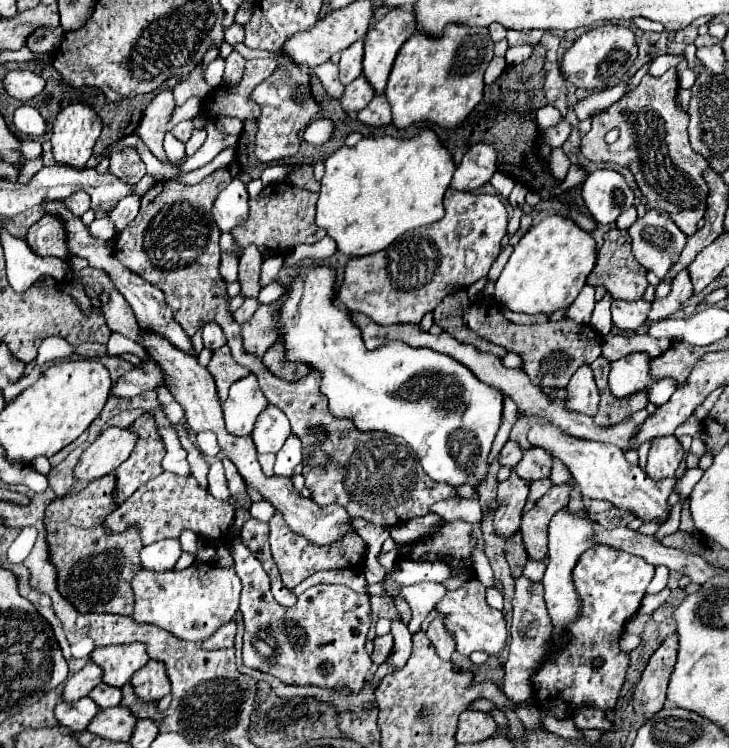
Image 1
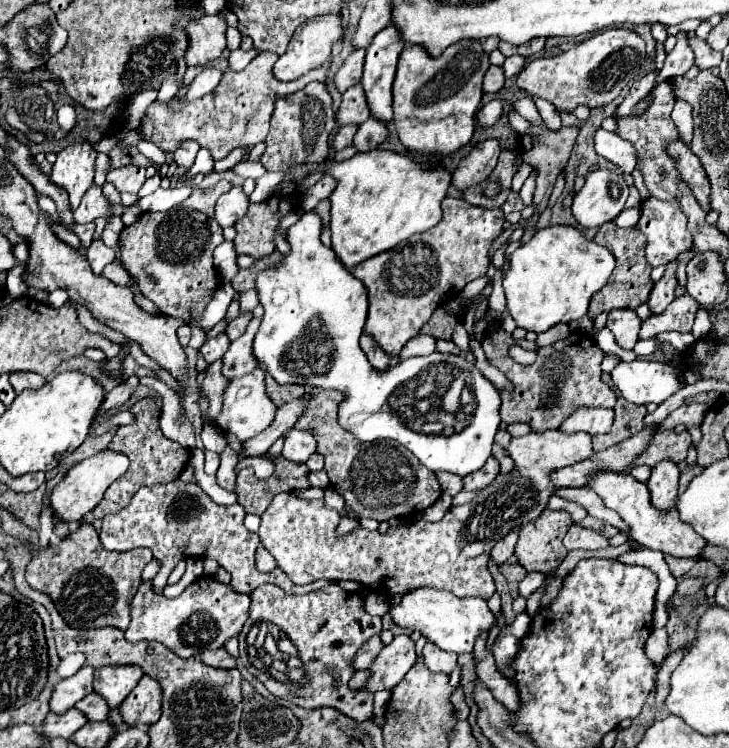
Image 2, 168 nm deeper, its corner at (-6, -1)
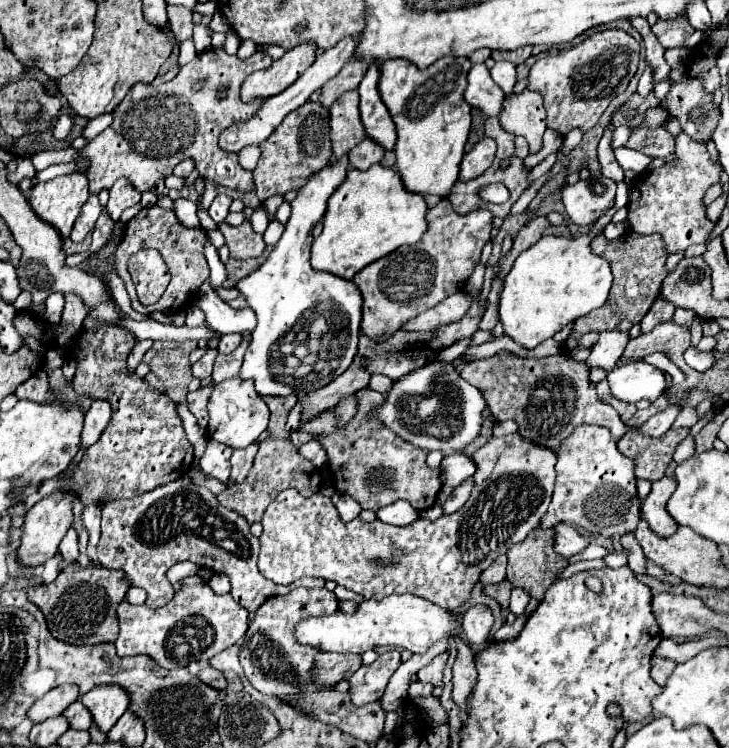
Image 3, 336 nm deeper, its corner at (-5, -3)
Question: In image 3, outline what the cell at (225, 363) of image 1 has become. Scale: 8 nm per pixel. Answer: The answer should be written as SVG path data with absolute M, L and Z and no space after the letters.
M209 383L207 387L199 387L197 391L189 393L187 395L187 405L189 405L189 411L197 417L197 423L199 427L207 427L207 399L213 391L213 383Z

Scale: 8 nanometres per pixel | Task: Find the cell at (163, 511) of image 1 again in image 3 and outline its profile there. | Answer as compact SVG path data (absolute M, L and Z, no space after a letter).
M187 475L159 485L141 497L119 499L103 505L101 541L97 545L97 553L103 567L123 569L131 585L147 591L145 605L151 609L167 605L175 595L165 573L179 561L193 561L195 565L225 573L231 579L231 595L249 613L255 613L257 607L271 595L283 595L295 587L325 587L323 579L299 579L293 585L277 585L265 579L257 569L259 539L251 535L247 519L231 509L225 509L209 489L193 485Z

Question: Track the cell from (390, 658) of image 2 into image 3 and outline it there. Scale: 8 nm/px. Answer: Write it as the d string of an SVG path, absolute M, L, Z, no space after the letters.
M387 651L379 655L371 665L361 665L349 679L349 693L355 705L367 705L379 701L391 675L401 665L399 651Z

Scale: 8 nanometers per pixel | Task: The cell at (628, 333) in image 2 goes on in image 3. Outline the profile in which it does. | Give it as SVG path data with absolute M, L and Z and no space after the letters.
M605 329L599 333L599 341L593 345L593 353L587 359L589 367L603 367L611 371L617 359L623 355L625 345L629 343L629 333L619 329Z

